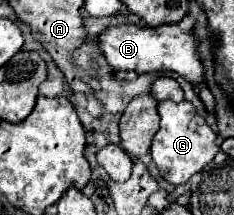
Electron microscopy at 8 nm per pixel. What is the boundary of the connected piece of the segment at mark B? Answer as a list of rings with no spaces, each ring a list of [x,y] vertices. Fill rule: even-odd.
[[[122,24],[110,26],[98,34],[98,48],[114,70],[124,72],[178,72],[188,82],[202,82],[202,62],[196,52],[196,38],[192,34],[184,34],[178,24],[162,24],[156,28]]]

